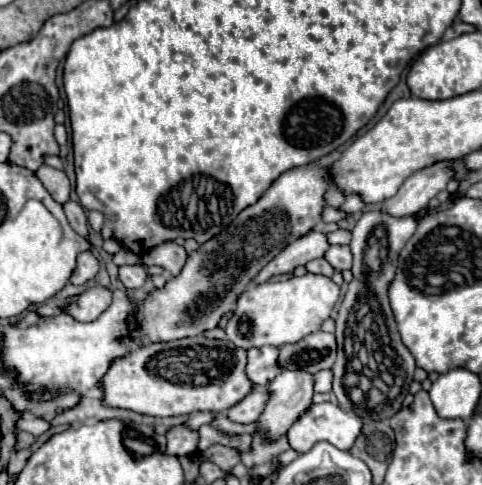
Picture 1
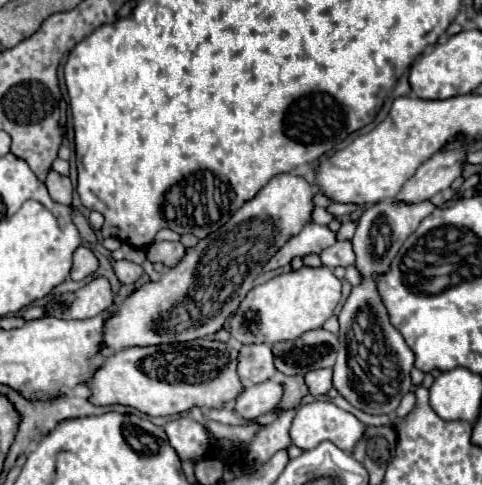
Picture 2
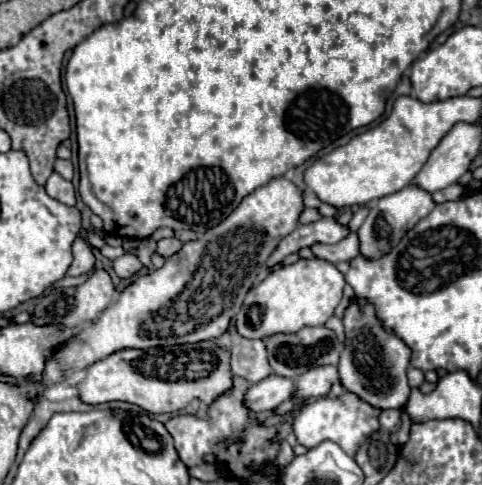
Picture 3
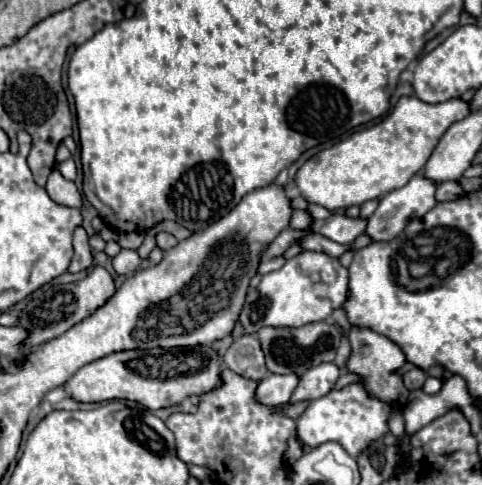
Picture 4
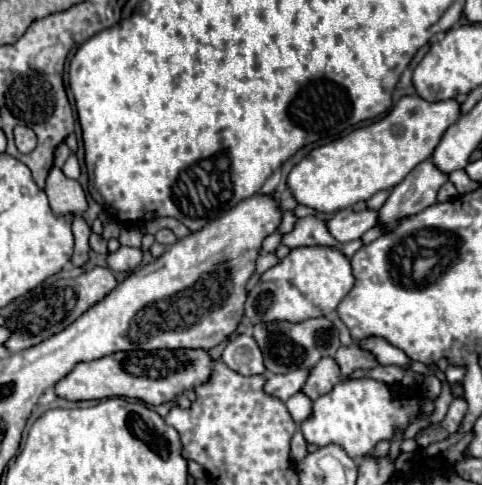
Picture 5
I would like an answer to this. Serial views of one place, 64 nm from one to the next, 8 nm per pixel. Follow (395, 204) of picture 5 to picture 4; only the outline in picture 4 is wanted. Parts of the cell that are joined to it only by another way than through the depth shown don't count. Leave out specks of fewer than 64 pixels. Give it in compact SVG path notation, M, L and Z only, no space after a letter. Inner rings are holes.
M416 172L408 180L408 184L388 192L380 200L376 212L368 218L366 234L370 234L372 240L378 242L396 238L408 218L424 216L436 206L436 188L438 184L432 184L432 180L424 176L424 172Z

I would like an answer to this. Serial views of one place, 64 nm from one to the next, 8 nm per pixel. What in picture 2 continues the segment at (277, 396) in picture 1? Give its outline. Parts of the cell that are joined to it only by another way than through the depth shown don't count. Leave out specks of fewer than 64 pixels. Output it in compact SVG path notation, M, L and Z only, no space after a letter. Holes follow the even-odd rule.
M286 376L286 378L282 378L282 386L284 386L284 396L282 396L282 402L278 404L280 408L298 406L302 396L308 394L308 388L306 388L302 376Z

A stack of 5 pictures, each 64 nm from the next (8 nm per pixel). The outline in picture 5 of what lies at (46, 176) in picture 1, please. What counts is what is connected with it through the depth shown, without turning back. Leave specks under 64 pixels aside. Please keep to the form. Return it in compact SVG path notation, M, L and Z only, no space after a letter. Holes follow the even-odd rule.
M56 166L50 170L50 174L46 178L44 192L46 192L50 208L56 216L80 214L88 208L86 194L84 194L80 182L66 178L64 172Z

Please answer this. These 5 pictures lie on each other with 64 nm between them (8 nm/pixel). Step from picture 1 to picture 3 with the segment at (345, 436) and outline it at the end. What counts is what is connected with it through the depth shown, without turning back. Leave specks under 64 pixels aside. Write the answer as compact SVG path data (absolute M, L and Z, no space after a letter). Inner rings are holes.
M344 392L342 396L324 396L304 406L302 412L294 418L292 428L296 440L306 448L314 448L320 442L330 440L336 442L348 456L354 456L360 444L364 444L364 440L368 440L372 432L380 430L378 416L380 408L368 408L368 404L364 404L364 400L360 400L356 394Z

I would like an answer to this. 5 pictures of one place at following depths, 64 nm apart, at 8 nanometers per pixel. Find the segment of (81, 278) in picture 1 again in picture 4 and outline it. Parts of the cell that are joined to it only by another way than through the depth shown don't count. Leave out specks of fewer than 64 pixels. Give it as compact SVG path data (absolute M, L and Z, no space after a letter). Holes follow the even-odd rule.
M82 226L74 230L74 258L70 264L70 272L80 272L86 270L92 264L92 250L88 244L88 234Z

